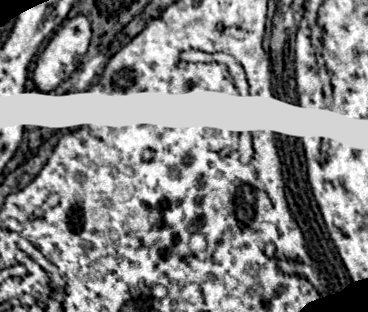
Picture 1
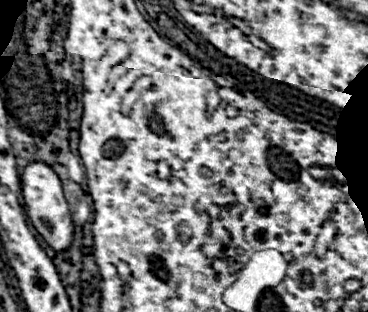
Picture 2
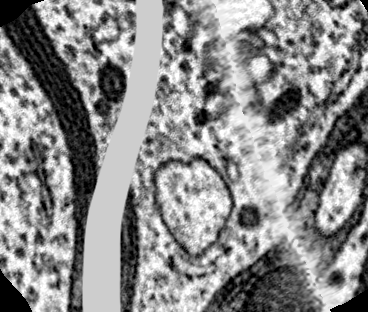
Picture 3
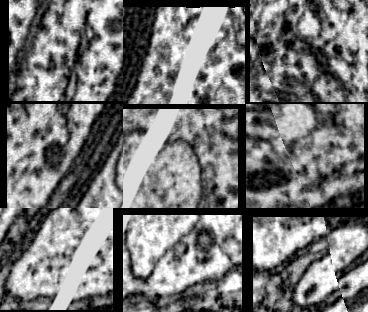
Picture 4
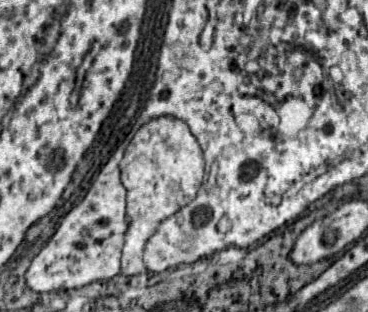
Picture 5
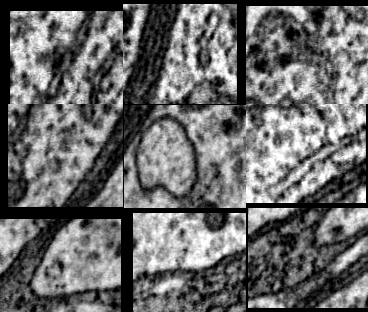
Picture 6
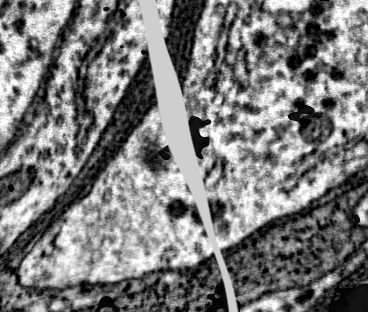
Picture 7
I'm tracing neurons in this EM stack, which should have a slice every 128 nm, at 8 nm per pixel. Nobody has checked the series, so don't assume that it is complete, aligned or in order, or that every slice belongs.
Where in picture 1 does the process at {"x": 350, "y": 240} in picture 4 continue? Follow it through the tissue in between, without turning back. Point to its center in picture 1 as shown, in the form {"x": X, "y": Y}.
{"x": 63, "y": 52}

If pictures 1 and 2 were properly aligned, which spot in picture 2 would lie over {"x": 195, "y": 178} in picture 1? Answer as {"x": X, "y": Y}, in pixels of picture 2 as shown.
{"x": 210, "y": 158}

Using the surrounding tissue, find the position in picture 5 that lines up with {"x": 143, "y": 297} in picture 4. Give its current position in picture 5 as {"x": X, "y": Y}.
{"x": 134, "y": 279}

